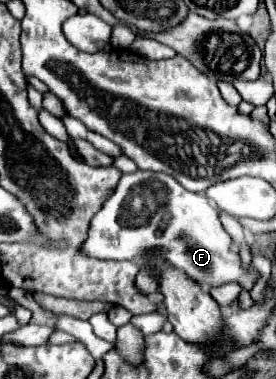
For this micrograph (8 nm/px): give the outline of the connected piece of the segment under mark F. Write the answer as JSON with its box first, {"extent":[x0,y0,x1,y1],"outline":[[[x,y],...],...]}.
{"extent":[82,170,254,290],"outline":[[[138,170],[124,174],[116,192],[94,214],[82,252],[98,260],[142,262],[144,254],[156,252],[174,268],[194,278],[204,290],[224,282],[240,282],[242,288],[254,286],[254,276],[240,268],[240,256],[232,248],[232,238],[224,232],[218,210],[202,194],[188,192],[172,176],[162,172]]]}

